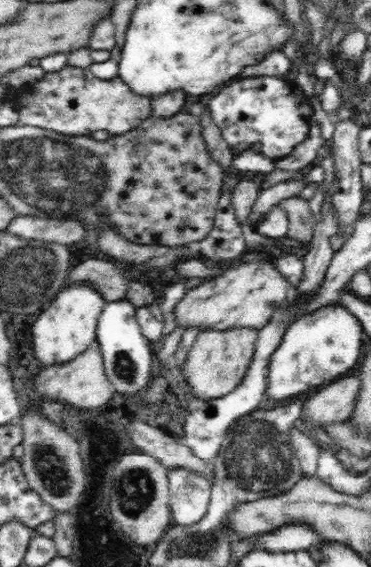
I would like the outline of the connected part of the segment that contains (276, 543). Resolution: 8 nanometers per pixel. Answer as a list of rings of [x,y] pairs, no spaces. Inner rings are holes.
[[[288,524],[267,532],[256,545],[268,551],[300,551],[315,545],[319,539],[316,532],[304,524]]]

